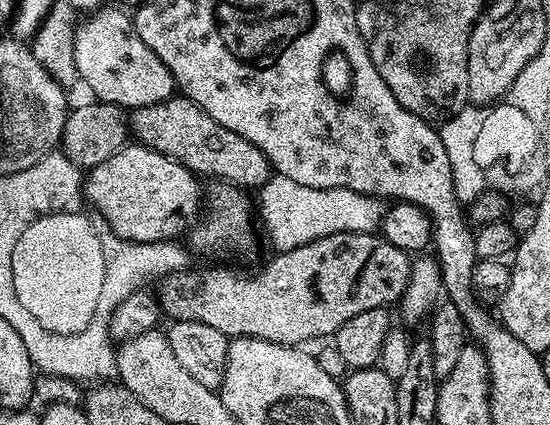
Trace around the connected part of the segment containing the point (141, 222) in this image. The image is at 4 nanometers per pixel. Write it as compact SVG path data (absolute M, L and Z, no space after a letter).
M128 144L112 160L104 160L85 175L85 197L111 228L127 242L178 240L199 221L204 206L204 186L182 162L141 144Z

